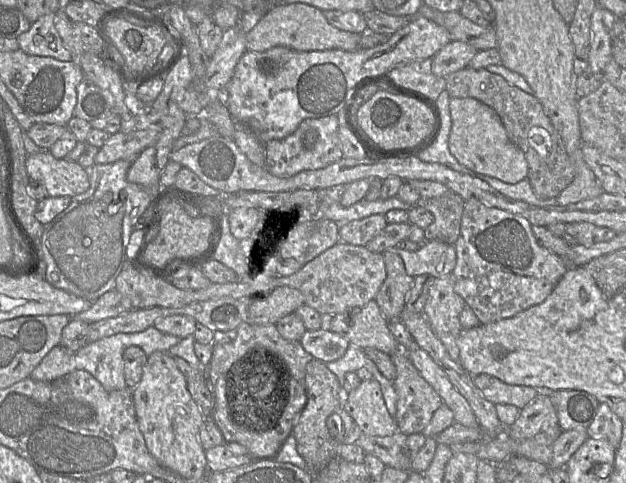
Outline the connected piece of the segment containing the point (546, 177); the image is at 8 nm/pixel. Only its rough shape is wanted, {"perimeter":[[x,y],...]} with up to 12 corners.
{"perimeter":[[465,67],[445,77],[450,98],[492,108],[523,152],[540,199],[574,178],[539,100],[502,76]]}

